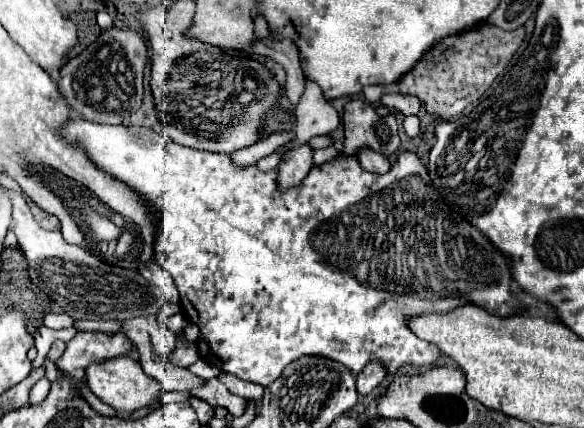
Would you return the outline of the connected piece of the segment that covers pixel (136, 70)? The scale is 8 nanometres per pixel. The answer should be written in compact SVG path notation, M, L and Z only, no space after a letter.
M135 28L103 30L93 44L71 58L59 74L59 90L67 104L85 120L97 124L127 124L143 100L143 72L147 64L145 38Z

